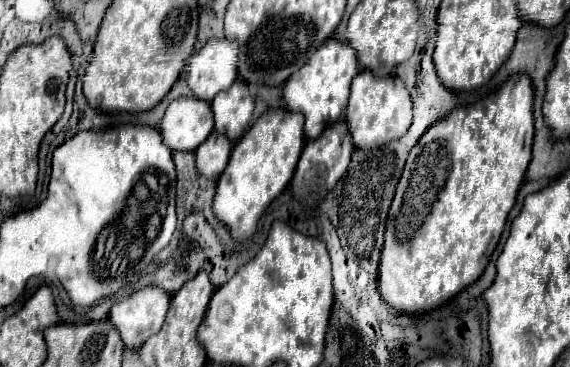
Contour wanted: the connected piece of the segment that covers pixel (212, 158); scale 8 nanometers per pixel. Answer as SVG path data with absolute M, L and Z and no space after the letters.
M212 132L196 150L196 170L206 178L218 178L228 164L230 150L230 140L218 132Z

